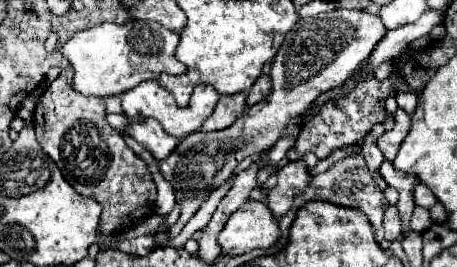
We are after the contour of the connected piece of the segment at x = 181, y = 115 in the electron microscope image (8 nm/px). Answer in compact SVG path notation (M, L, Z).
M142 82L138 84L136 88L124 92L122 96L122 108L124 108L124 114L130 118L130 120L146 120L146 118L156 118L166 132L170 132L170 136L176 136L176 138L186 138L188 134L196 132L200 128L200 124L212 114L220 94L212 88L212 86L206 86L206 84L198 84L192 92L192 100L190 100L190 106L186 108L180 108L176 102L174 102L174 96L162 88L158 82Z

